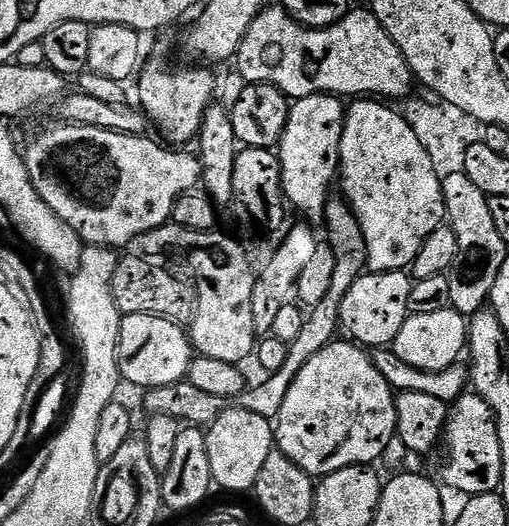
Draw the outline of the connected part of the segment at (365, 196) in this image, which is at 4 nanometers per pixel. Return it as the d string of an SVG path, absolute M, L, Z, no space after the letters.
M363 97L352 103L355 104L347 107L345 129L341 133L338 173L341 183L343 179L341 195L357 217L361 233L365 233L368 268L371 271L407 271L417 253L421 253L425 237L429 237L433 229L444 226L447 210L443 200L443 181L437 169L433 169L425 145L417 141L417 133L413 133L396 108L395 111L391 108L394 106L375 97Z

